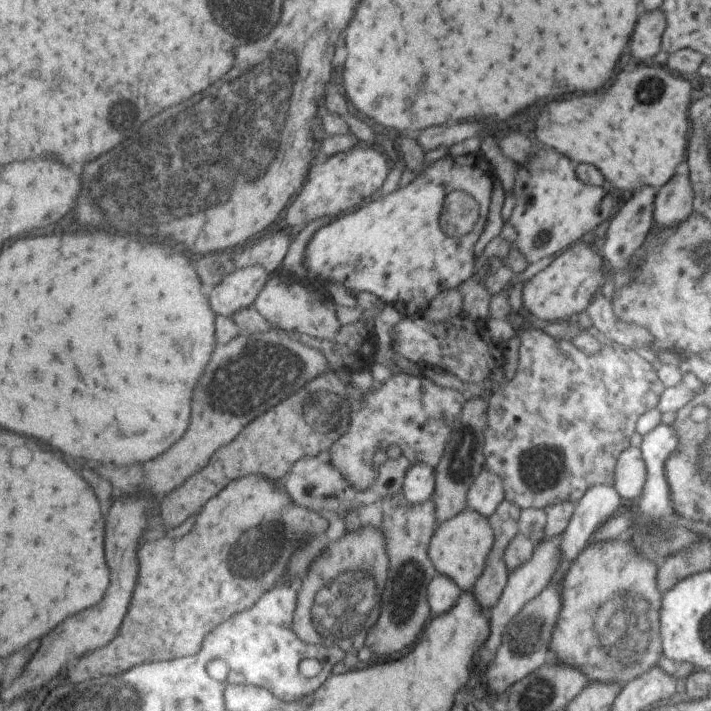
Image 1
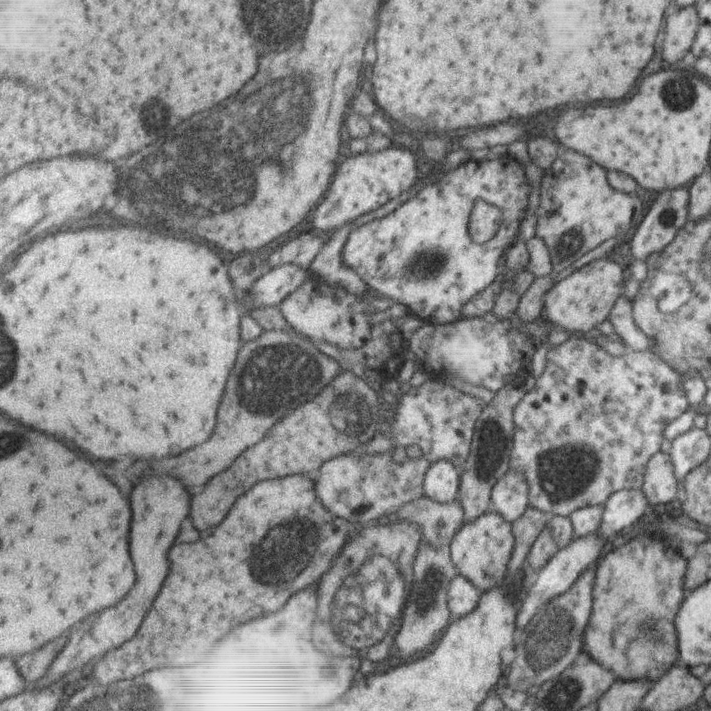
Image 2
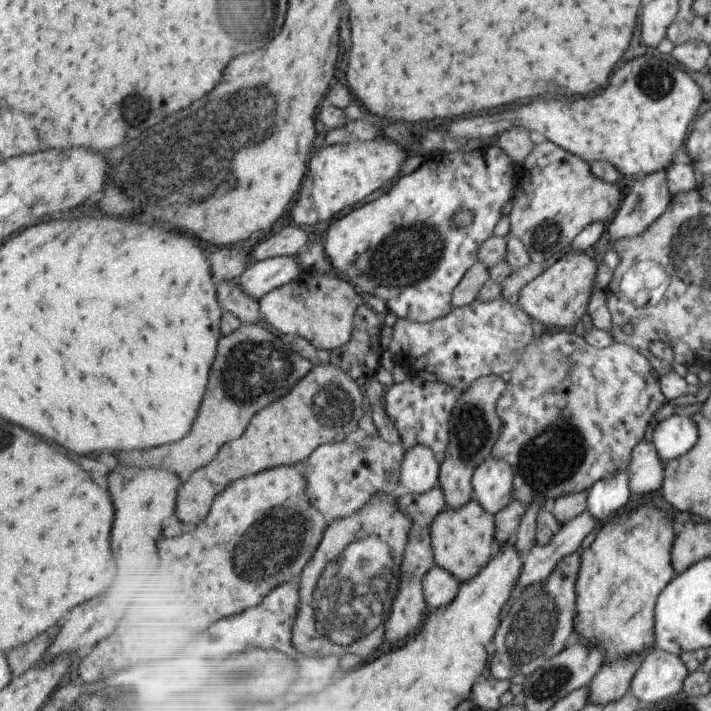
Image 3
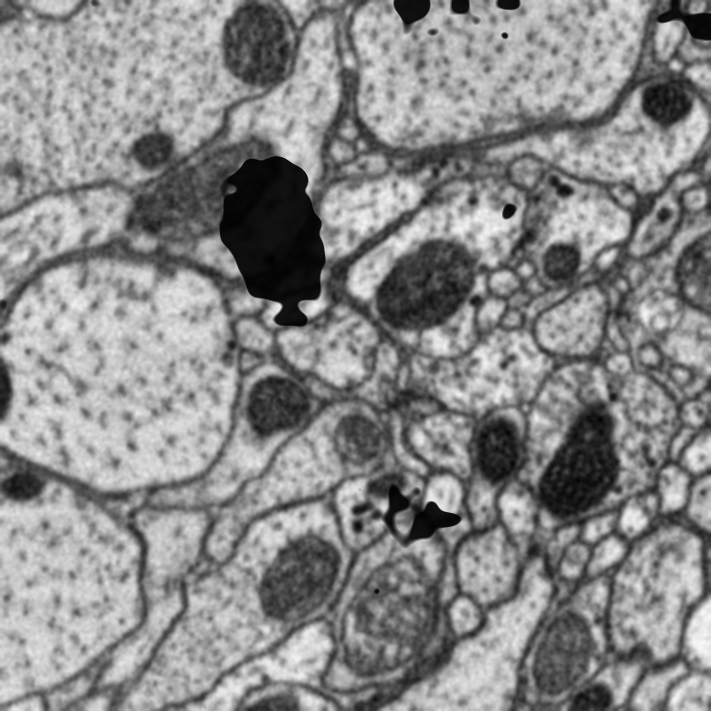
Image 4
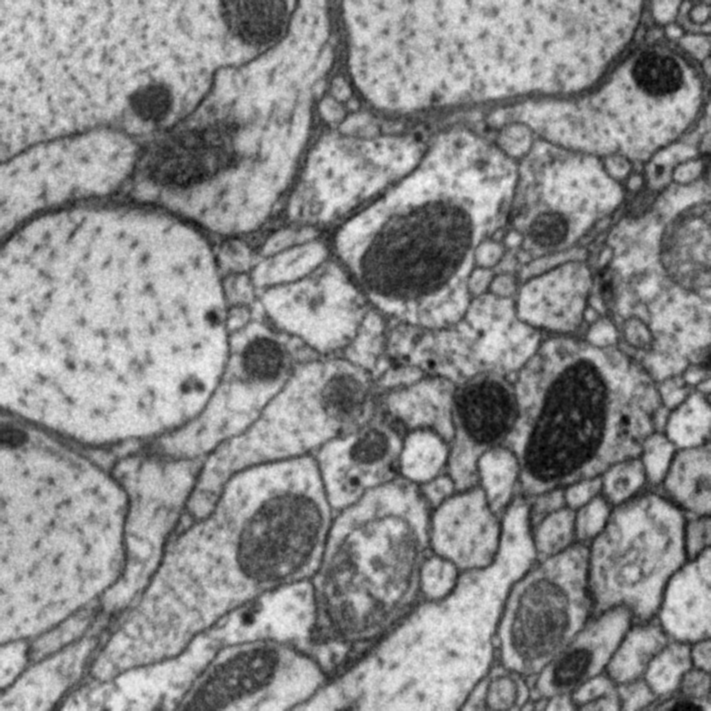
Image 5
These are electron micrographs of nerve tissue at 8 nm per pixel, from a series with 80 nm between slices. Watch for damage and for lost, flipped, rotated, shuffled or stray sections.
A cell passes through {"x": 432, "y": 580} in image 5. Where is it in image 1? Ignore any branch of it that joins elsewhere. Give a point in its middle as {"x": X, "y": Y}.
{"x": 444, "y": 594}

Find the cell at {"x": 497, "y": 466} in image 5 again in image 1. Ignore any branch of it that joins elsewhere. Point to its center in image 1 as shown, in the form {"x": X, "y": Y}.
{"x": 487, "y": 494}

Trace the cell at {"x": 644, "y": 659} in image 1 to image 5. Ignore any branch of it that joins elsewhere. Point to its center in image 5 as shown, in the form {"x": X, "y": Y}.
{"x": 643, "y": 546}

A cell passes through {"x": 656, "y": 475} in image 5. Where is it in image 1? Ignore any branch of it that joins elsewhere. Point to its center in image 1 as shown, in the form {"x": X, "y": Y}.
{"x": 630, "y": 470}

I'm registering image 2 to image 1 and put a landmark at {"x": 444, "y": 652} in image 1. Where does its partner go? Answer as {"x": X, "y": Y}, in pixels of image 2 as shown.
{"x": 464, "y": 658}

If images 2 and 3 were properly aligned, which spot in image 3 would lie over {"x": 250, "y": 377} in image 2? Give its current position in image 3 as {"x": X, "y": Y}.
{"x": 227, "y": 373}

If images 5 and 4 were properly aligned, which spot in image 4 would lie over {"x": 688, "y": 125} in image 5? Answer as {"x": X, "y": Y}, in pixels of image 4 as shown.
{"x": 698, "y": 149}

